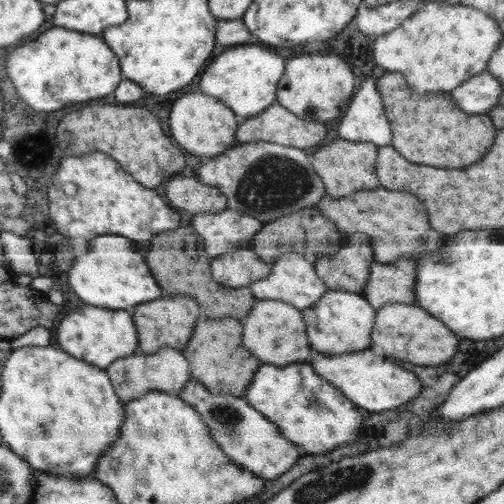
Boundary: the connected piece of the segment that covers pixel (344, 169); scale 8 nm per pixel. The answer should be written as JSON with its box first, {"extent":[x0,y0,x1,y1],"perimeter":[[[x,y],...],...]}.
{"extent":[312,138,381,198],"perimeter":[[[336,138],[330,145],[322,146],[312,154],[312,166],[321,178],[325,194],[331,198],[342,198],[359,190],[374,190],[381,186],[376,174],[378,146],[371,142],[352,142]]]}

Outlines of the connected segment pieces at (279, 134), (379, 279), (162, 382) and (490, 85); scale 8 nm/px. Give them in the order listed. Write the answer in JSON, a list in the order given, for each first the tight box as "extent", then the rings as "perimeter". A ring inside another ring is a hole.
[{"extent":[236,102,326,148],"perimeter":[[[274,102],[255,117],[241,120],[236,129],[238,144],[272,141],[282,146],[310,148],[320,146],[326,138],[324,123],[304,120]]]},{"extent":[363,258,418,311],"perimeter":[[[404,258],[396,263],[372,262],[363,297],[377,311],[392,302],[418,304],[414,296],[416,268],[416,262]]]},{"extent":[105,346,192,403],"perimeter":[[[163,346],[159,352],[143,353],[141,356],[134,353],[132,356],[119,358],[107,366],[105,370],[114,384],[116,395],[122,402],[126,403],[136,401],[153,390],[170,395],[180,395],[182,389],[192,378],[189,368],[190,363],[181,351],[170,346]]]},{"extent":[452,70,502,114],"perimeter":[[[488,70],[470,78],[460,88],[452,90],[454,102],[460,106],[460,110],[468,114],[480,114],[492,110],[498,104],[500,94],[502,86],[496,78],[490,76]]]}]

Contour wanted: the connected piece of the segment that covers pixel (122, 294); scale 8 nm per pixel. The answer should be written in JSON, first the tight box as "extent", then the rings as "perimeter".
{"extent":[67,234,163,311],"perimeter":[[[116,234],[97,236],[95,240],[88,242],[88,251],[74,258],[74,264],[67,274],[68,284],[84,303],[104,309],[131,311],[144,302],[163,296],[156,278],[147,265],[145,247]]]}

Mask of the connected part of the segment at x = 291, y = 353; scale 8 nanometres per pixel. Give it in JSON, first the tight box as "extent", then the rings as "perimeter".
{"extent":[241,300,311,366],"perimeter":[[[257,300],[250,312],[241,320],[243,345],[262,363],[274,366],[288,366],[294,362],[304,363],[311,356],[311,344],[307,337],[306,324],[304,324],[303,311],[294,308],[291,304],[281,300]]]}

